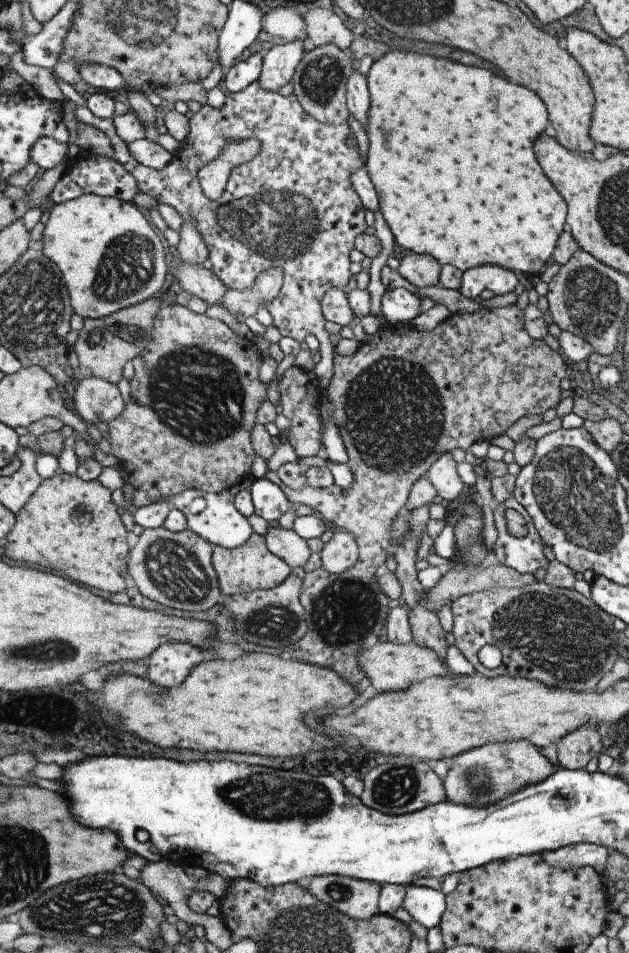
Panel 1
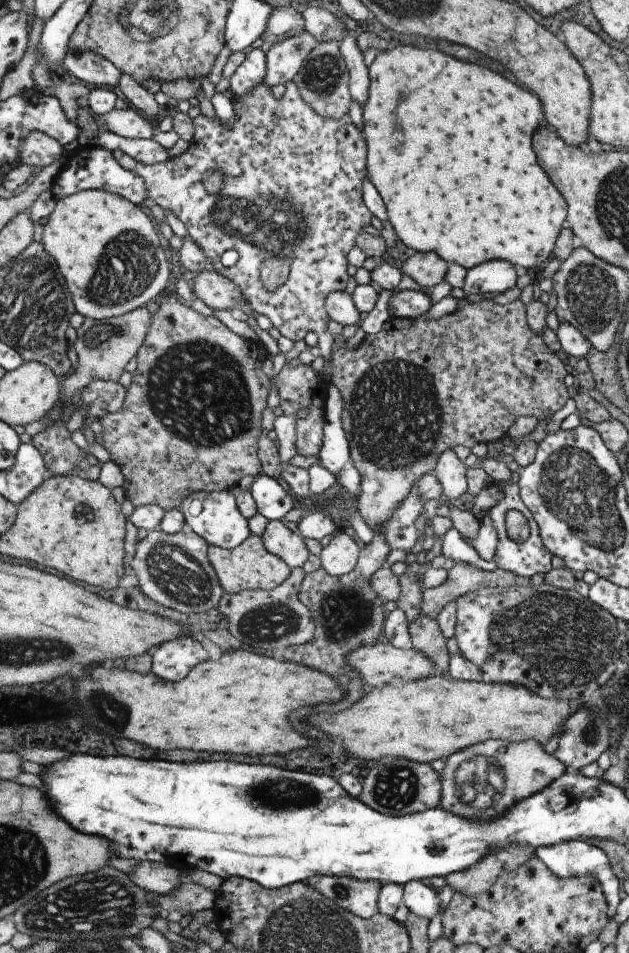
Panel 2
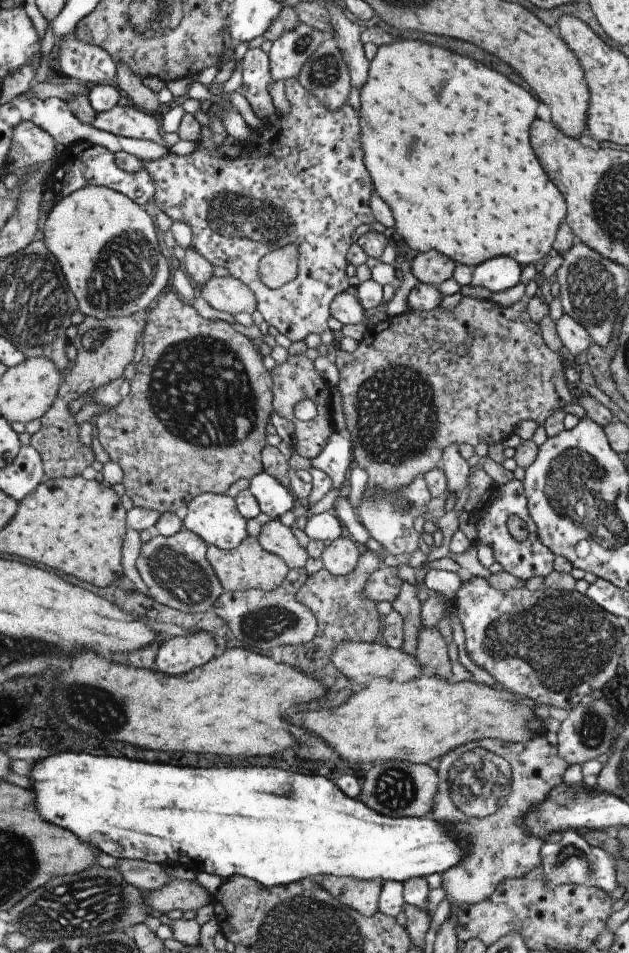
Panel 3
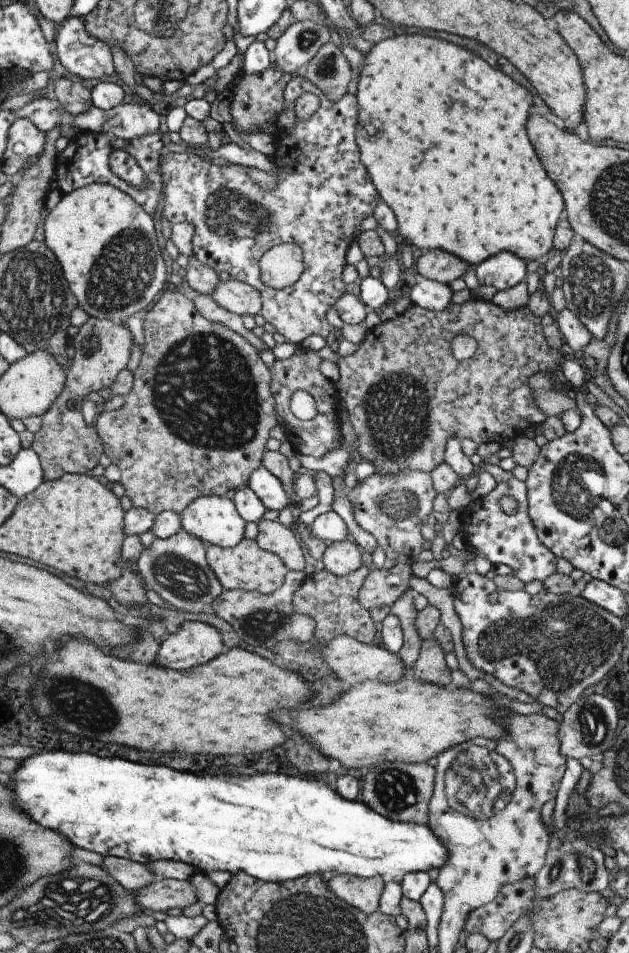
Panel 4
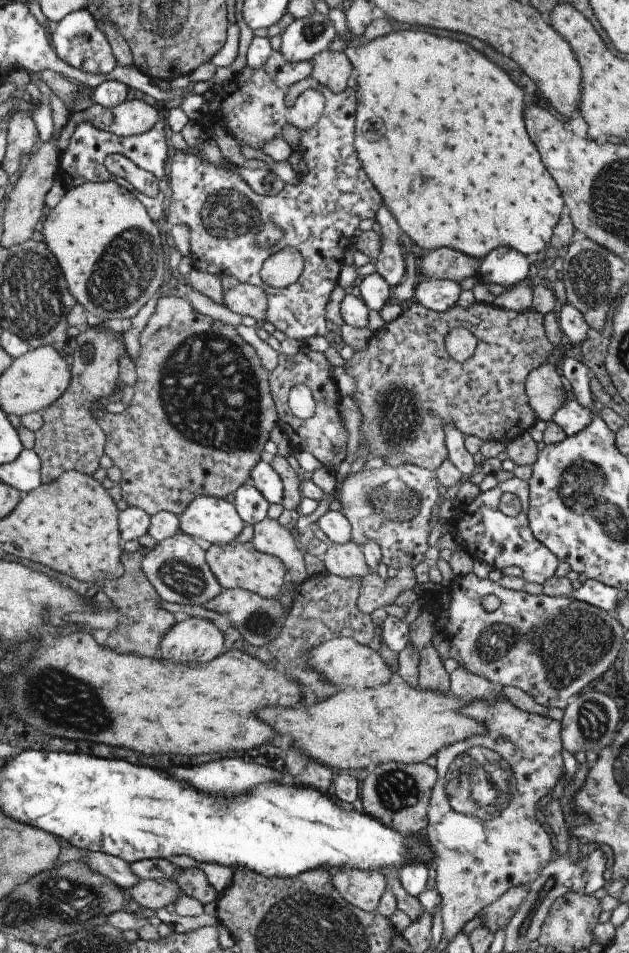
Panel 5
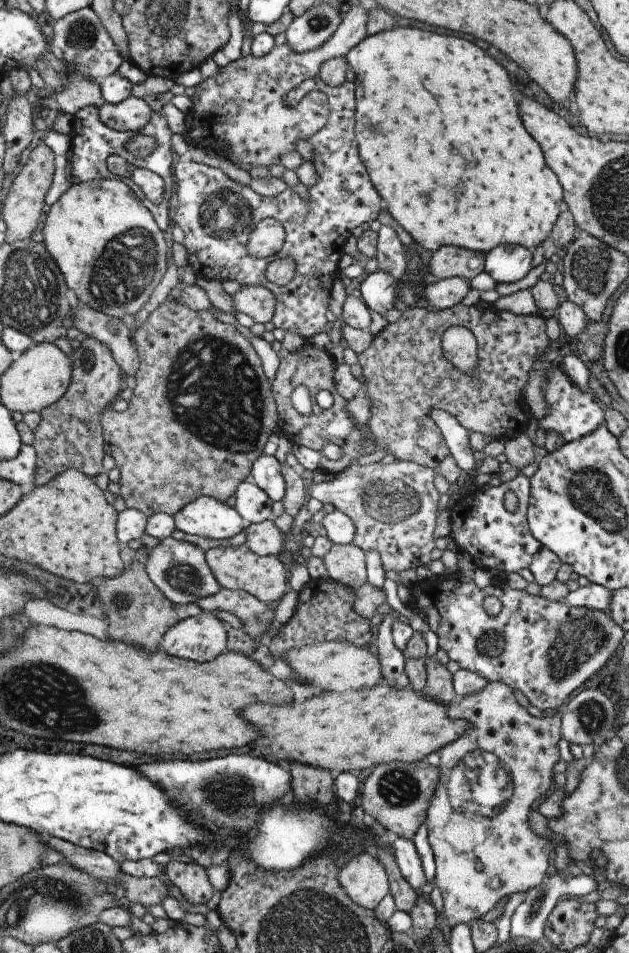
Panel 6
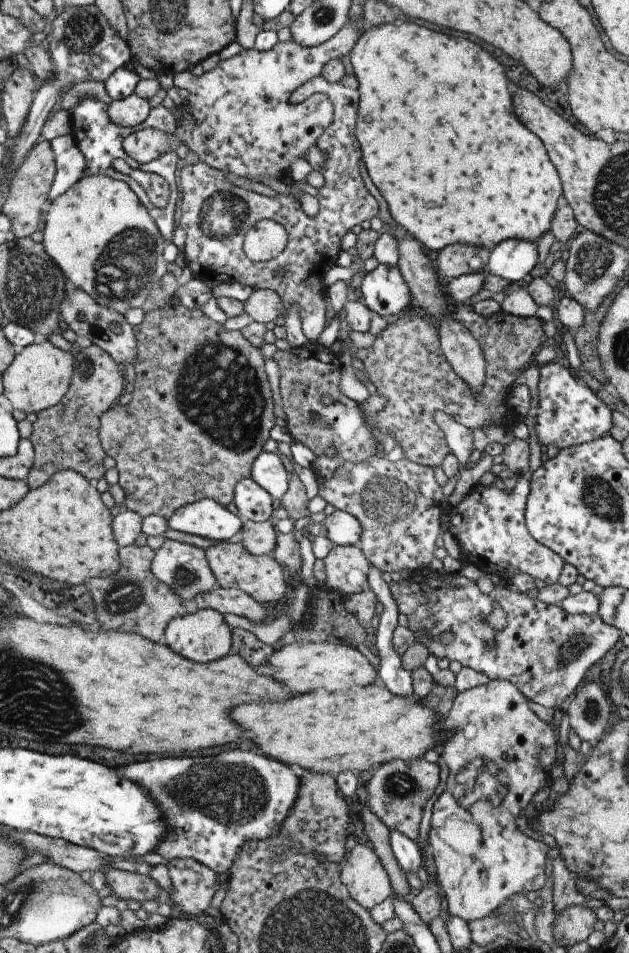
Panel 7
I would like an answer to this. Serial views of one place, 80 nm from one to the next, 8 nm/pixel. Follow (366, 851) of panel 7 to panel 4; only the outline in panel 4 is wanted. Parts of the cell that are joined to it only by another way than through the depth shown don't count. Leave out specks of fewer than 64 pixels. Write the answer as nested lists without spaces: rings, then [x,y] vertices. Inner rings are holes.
[[[337,874],[326,881],[329,890],[346,905],[370,915],[378,910],[378,900],[384,887],[382,876],[356,877]]]

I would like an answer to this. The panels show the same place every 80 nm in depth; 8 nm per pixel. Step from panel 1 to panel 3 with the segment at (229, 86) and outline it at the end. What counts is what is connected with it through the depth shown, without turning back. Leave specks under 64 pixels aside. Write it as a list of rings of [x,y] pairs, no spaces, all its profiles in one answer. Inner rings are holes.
[[[259,47],[247,49],[241,64],[242,82],[237,91],[245,97],[254,115],[265,124],[275,113],[268,93],[271,84],[268,54]]]

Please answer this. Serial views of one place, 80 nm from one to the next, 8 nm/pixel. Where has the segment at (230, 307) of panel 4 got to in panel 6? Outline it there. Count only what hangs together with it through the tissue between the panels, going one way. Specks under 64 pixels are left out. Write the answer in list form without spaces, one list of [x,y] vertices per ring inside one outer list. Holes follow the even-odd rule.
[[[262,285],[240,287],[232,295],[233,310],[247,314],[253,322],[269,322],[274,313],[275,297],[273,293]]]

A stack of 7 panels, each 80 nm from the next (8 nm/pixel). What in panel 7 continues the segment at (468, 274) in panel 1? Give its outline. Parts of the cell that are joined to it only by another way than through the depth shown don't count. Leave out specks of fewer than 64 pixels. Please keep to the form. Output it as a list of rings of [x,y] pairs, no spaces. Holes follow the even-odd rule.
[[[507,239],[497,243],[488,256],[487,270],[509,282],[517,280],[522,283],[527,273],[537,262],[535,242],[519,239]]]

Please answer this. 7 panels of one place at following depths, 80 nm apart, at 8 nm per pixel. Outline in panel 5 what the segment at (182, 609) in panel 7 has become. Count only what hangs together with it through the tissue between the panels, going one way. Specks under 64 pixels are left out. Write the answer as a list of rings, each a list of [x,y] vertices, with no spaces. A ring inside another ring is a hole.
[[[124,551],[124,575],[118,579],[111,578],[102,582],[102,587],[107,596],[114,602],[117,611],[127,616],[132,621],[119,623],[116,629],[109,636],[109,646],[117,648],[117,652],[133,652],[137,656],[156,656],[159,653],[160,640],[168,630],[175,626],[173,613],[165,611],[159,607],[160,596],[150,583],[148,577],[144,575],[141,568],[143,551],[136,553]]]

